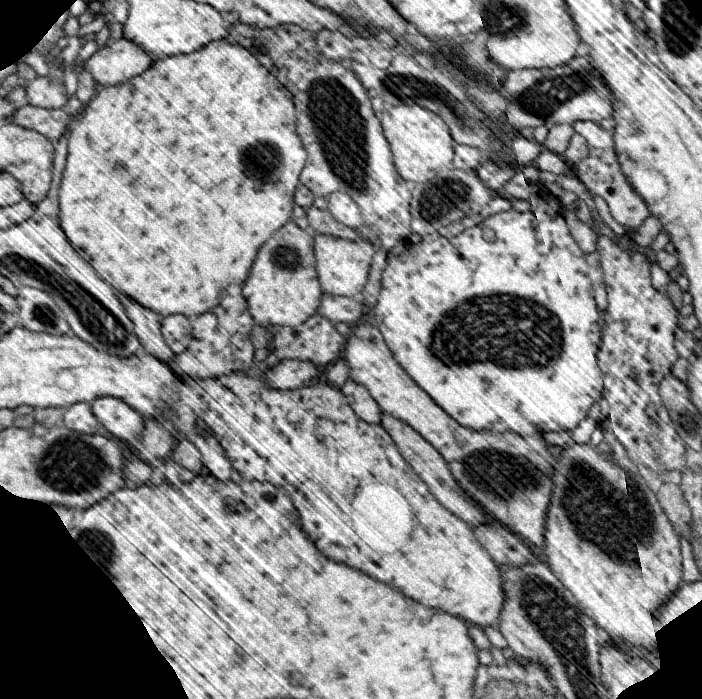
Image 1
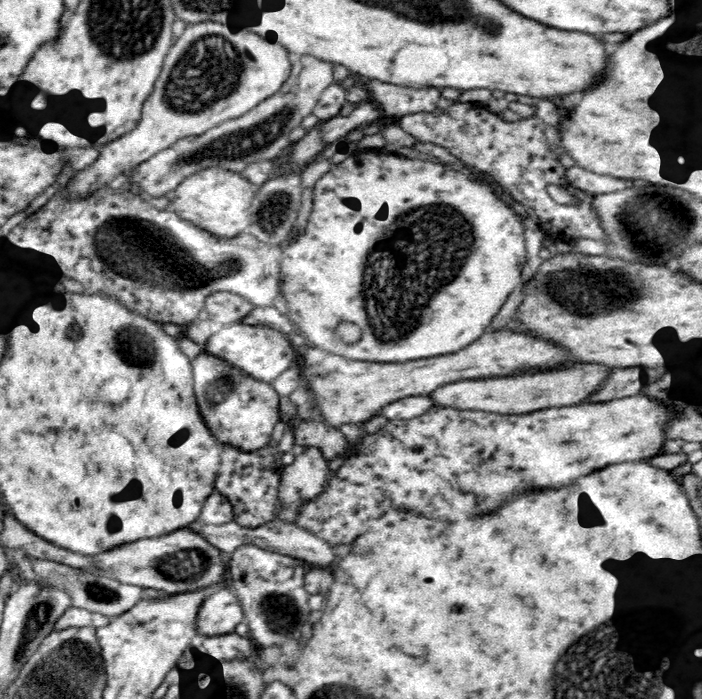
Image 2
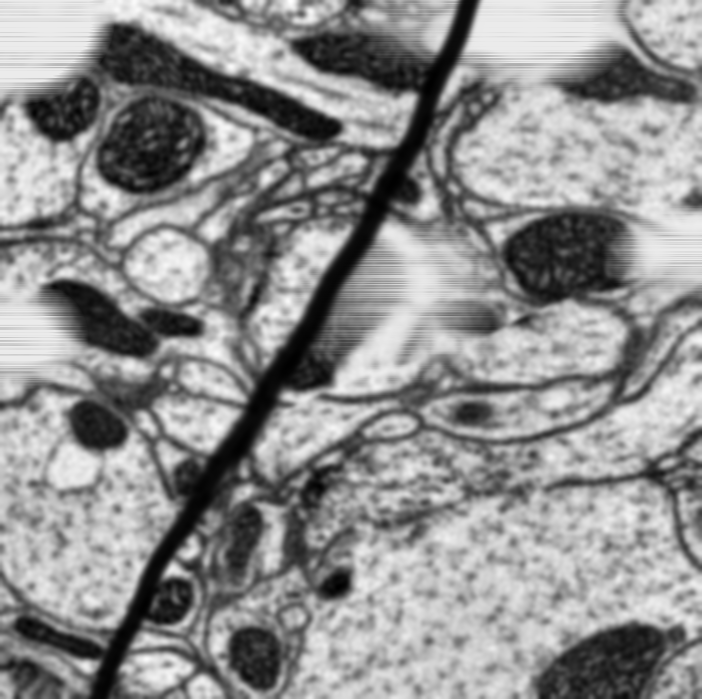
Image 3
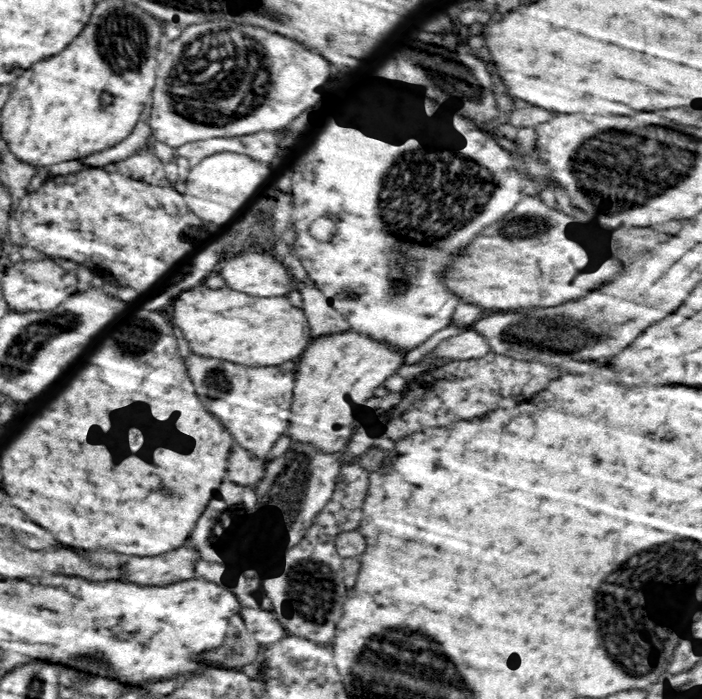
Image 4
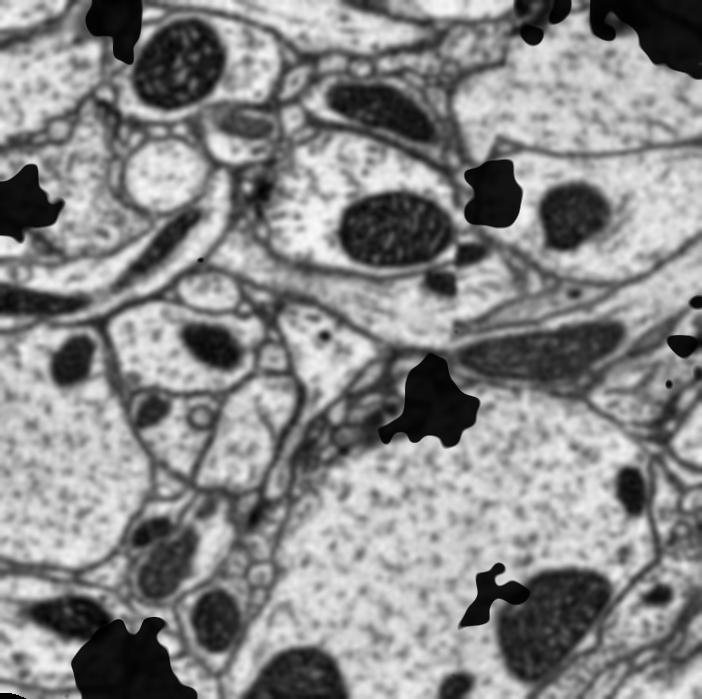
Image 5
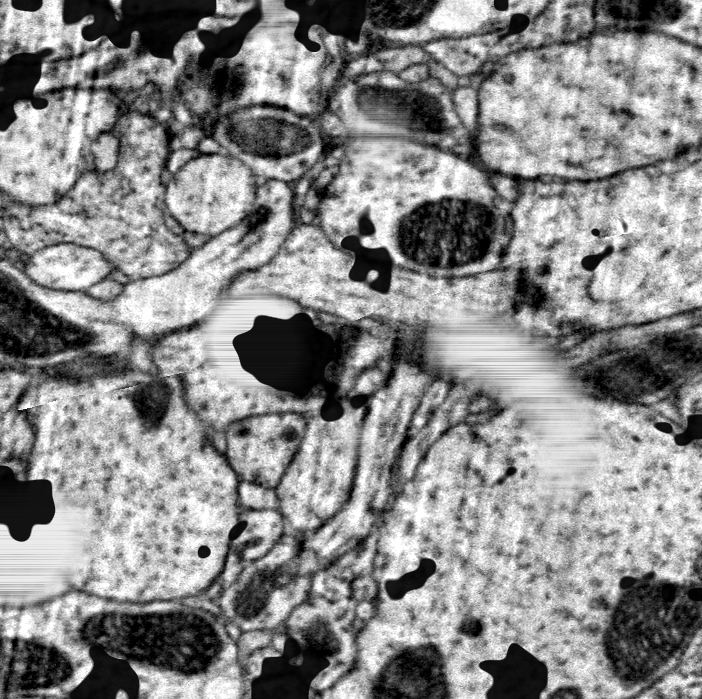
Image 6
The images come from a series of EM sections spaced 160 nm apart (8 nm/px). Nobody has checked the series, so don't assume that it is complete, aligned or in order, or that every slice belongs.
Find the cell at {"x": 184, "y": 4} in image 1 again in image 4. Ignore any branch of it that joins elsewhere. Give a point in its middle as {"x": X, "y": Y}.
{"x": 31, "y": 287}

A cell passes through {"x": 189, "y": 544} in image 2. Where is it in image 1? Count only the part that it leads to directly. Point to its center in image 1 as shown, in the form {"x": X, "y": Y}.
{"x": 36, "y": 254}

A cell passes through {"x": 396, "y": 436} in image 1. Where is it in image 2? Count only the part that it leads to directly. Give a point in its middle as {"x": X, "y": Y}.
{"x": 567, "y": 387}

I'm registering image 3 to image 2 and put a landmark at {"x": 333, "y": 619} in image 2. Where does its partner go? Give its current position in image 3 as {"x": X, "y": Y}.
{"x": 309, "y": 654}

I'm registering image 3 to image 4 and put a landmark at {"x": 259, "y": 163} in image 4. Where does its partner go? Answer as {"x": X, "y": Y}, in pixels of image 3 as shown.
{"x": 191, "y": 235}

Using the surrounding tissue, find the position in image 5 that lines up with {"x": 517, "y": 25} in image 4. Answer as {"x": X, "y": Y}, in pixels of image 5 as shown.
{"x": 514, "y": 65}

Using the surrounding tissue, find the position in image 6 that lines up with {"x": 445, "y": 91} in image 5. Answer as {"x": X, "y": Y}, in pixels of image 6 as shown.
{"x": 493, "y": 98}

